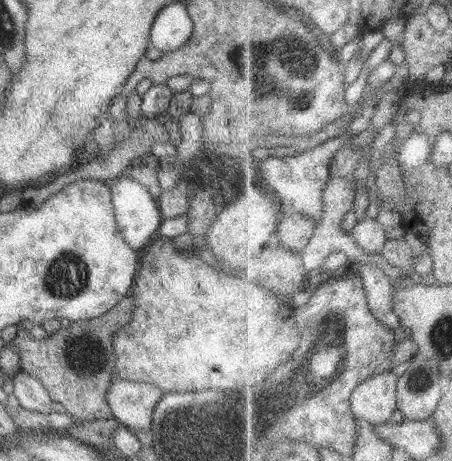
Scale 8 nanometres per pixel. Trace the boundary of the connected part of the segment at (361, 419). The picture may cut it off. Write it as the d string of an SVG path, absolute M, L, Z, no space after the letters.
M384 372L379 375L374 375L372 378L362 383L354 392L353 409L356 414L356 422L358 426L384 425L385 423L393 422L393 416L399 409L399 380L398 374L392 372Z

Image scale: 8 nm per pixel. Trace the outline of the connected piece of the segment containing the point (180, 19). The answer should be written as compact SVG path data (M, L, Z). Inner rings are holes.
M183 2L164 6L156 16L150 30L149 44L162 54L180 48L193 33L193 21Z

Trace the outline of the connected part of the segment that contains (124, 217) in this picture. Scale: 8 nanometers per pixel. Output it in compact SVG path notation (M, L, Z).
M119 176L109 182L109 185L117 227L121 231L122 237L133 249L145 249L158 237L158 230L164 219L156 204L156 198L148 192L146 185L134 182L132 178L120 178Z

